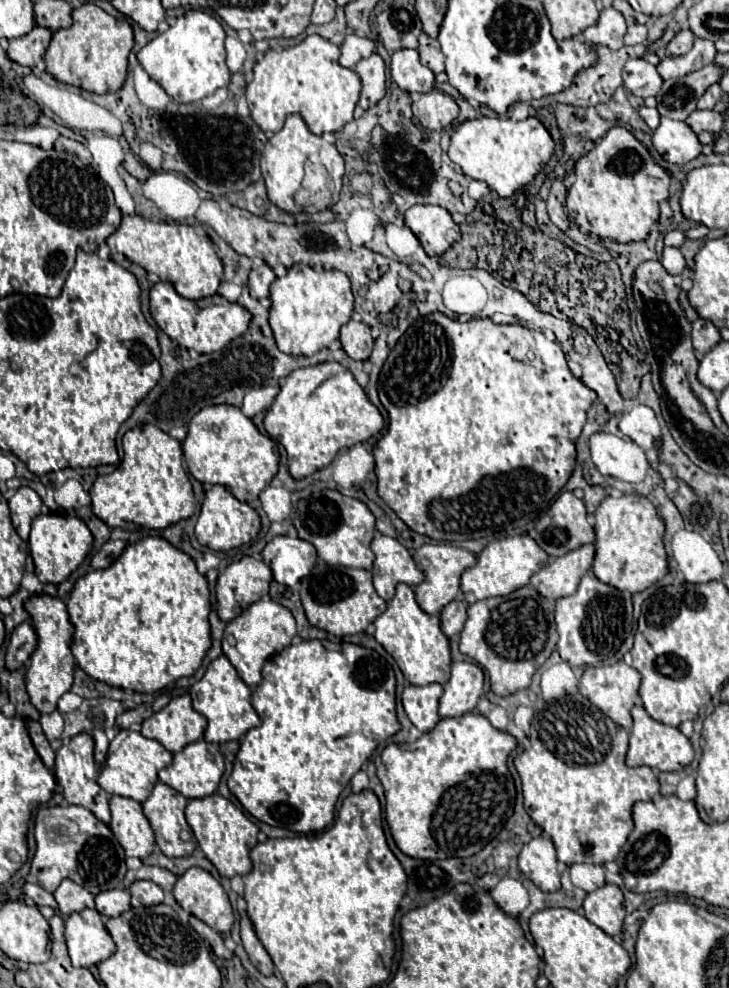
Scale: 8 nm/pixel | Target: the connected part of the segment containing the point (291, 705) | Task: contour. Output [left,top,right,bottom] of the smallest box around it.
[228,640,400,834]

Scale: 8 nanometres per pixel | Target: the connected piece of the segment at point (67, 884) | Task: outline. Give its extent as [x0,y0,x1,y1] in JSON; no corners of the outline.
[54,880,94,914]

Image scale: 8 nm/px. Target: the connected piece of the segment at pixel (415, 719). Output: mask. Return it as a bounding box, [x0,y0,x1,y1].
[402,684,442,732]

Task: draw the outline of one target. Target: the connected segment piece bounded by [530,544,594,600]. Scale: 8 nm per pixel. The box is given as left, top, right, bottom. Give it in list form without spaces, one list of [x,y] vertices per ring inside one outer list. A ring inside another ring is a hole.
[[[584,544],[560,558],[554,558],[548,566],[544,566],[540,572],[532,576],[530,586],[550,600],[574,594],[584,572],[590,572],[592,560],[594,560],[594,546]]]

